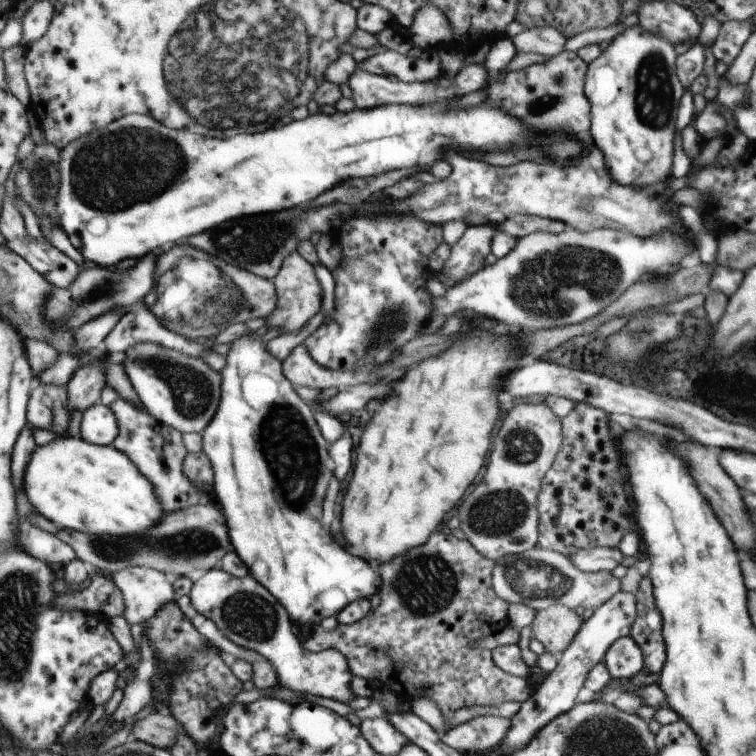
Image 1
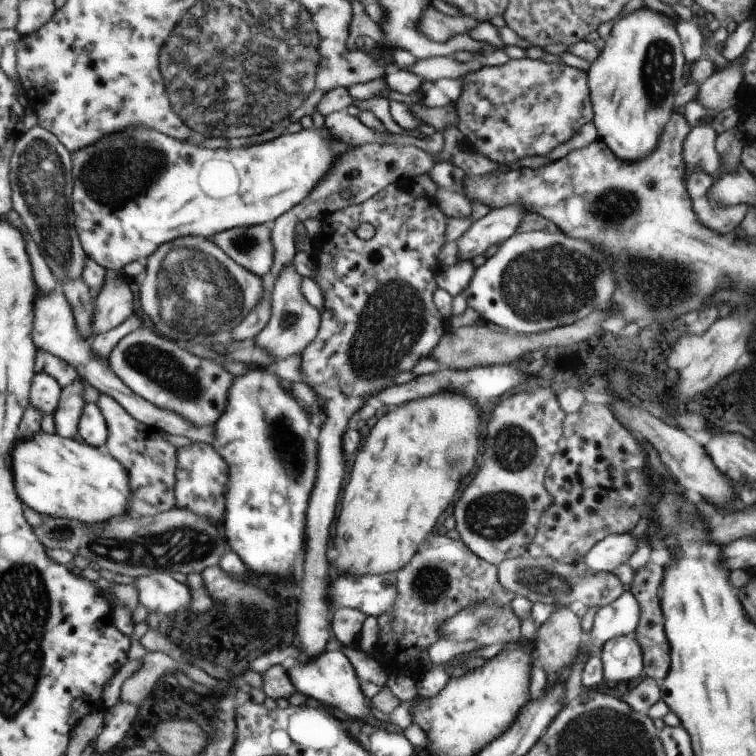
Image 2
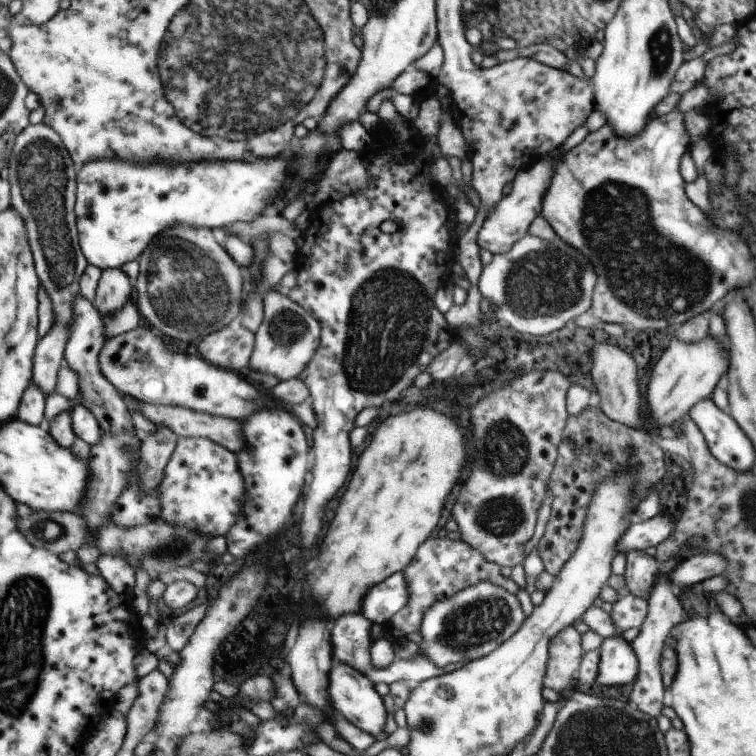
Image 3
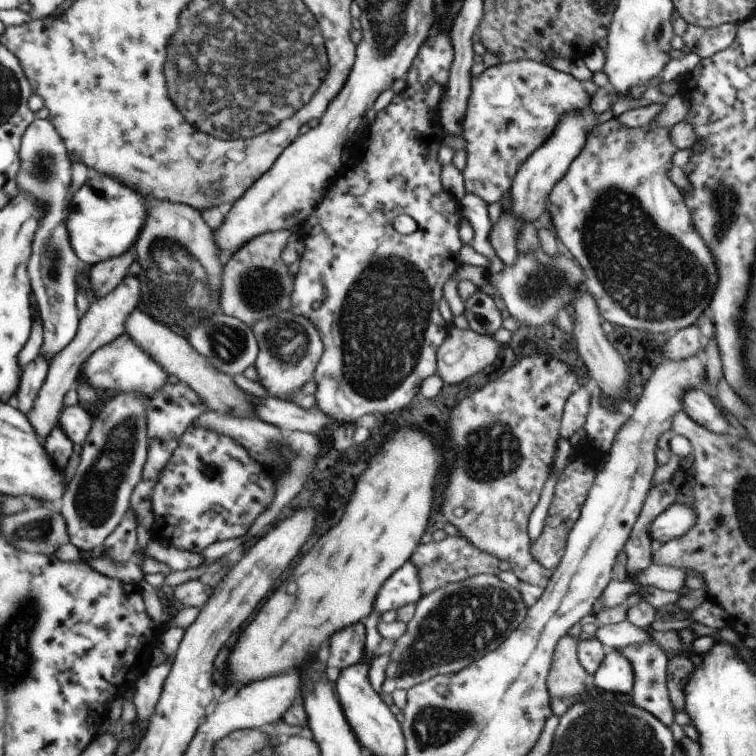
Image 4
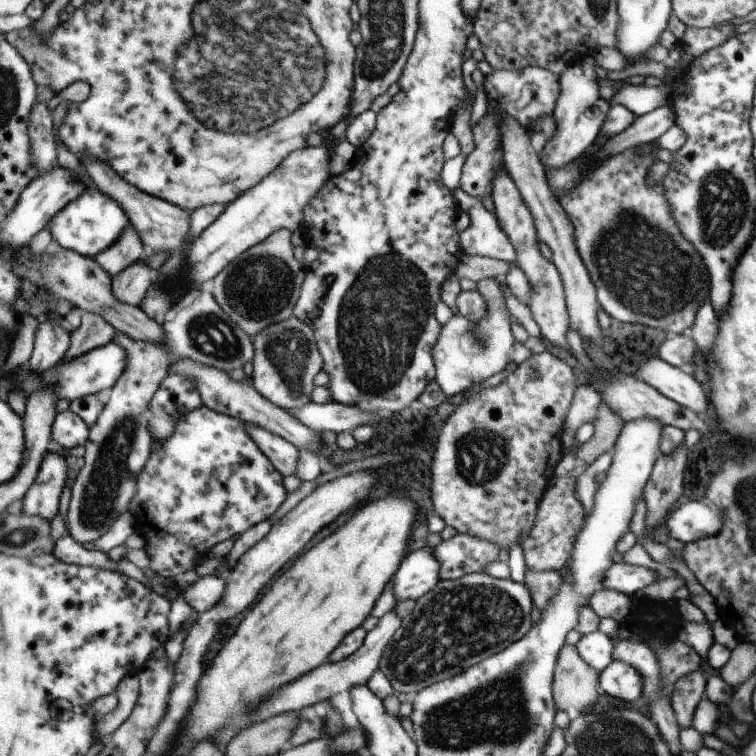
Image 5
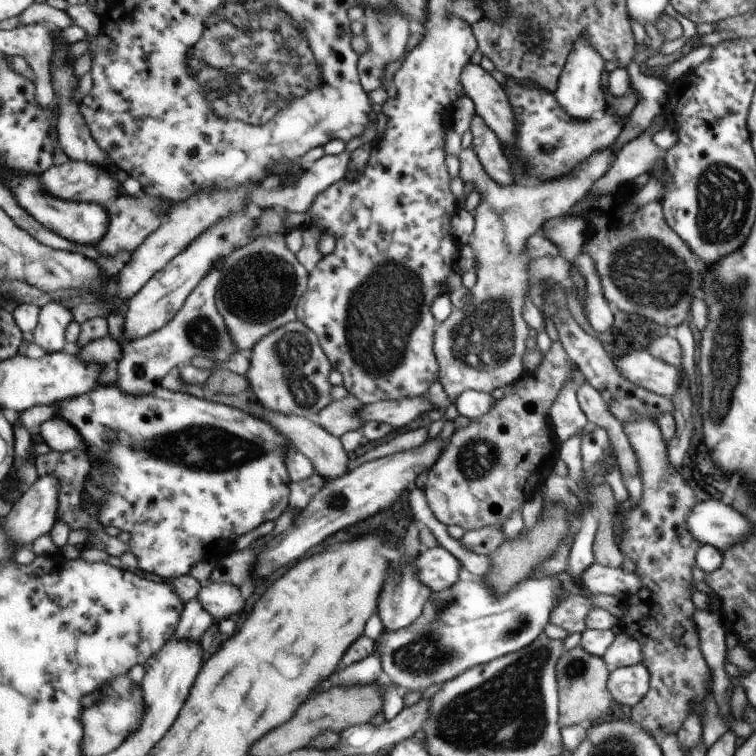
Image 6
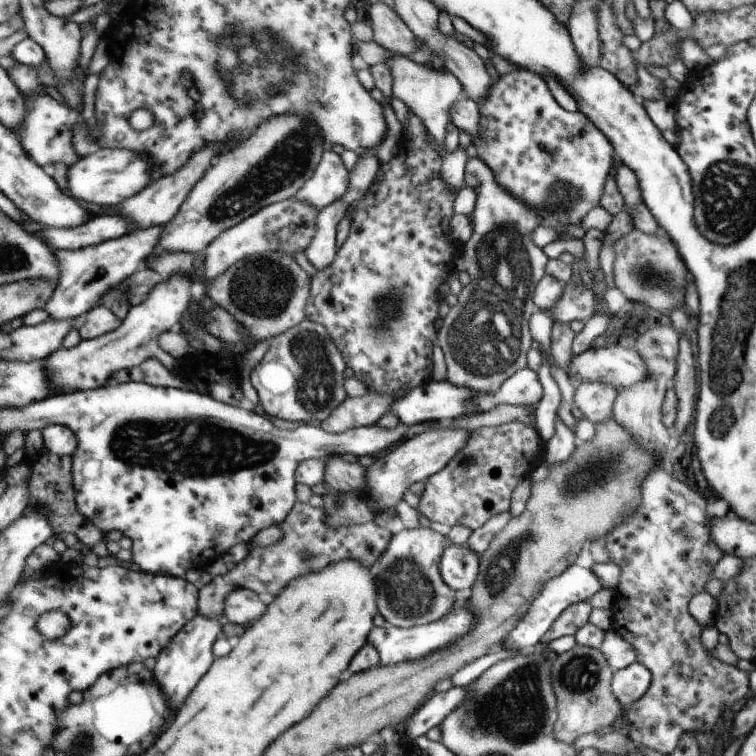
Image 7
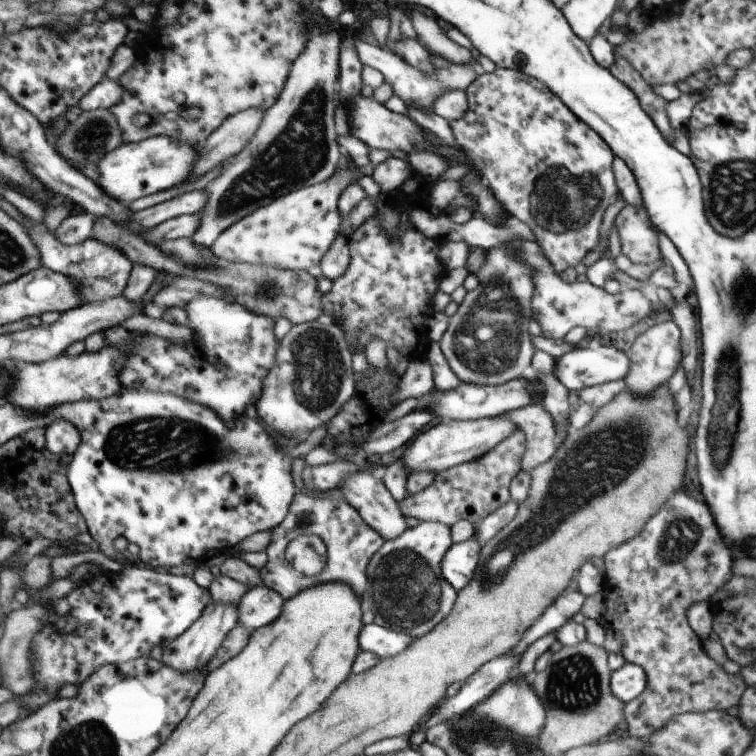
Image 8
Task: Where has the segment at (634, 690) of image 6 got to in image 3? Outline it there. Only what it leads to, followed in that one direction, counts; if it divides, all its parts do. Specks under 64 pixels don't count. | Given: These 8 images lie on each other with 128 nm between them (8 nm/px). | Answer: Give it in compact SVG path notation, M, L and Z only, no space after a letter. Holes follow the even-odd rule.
M620 635L606 637L599 648L600 662L596 676L597 685L624 685L635 681L637 656Z

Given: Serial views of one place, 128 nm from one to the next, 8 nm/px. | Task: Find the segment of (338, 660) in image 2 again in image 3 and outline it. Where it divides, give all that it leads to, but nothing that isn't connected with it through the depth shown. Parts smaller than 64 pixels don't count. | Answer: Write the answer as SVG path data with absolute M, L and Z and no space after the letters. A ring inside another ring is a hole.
M333 660L327 672L327 696L329 696L329 708L332 711L339 712L347 722L353 726L367 732L379 740L384 738L383 725L385 724L386 714L383 710L381 697L377 694L374 684L363 674L360 674L353 667L349 667L347 663L335 662Z

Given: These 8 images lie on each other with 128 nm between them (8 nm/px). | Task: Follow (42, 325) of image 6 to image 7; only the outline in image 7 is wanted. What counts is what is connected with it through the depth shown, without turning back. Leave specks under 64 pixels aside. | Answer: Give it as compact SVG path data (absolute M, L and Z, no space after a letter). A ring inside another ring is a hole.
M151 226L145 230L131 232L117 240L107 240L97 246L81 248L81 250L53 250L53 254L61 254L61 282L55 288L53 297L47 306L43 308L49 314L49 320L73 320L83 318L89 310L101 304L101 300L113 292L117 286L121 286L127 278L131 278L143 264L145 256L151 252L151 248L157 244L157 238L161 234L161 226Z

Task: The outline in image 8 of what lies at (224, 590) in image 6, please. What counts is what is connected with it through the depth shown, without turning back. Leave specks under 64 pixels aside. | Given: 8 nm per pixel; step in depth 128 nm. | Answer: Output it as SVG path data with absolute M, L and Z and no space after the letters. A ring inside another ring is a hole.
M265 586L249 587L239 598L236 614L239 622L249 628L261 628L263 624L271 624L281 612L281 598L273 590Z

